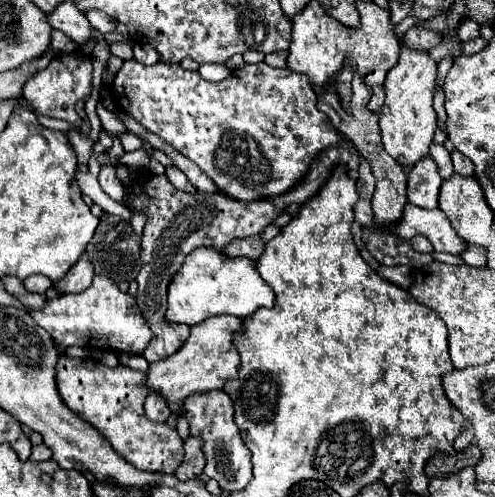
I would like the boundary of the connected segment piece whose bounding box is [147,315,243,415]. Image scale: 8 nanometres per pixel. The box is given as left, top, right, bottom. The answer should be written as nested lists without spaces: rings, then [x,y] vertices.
[[[218,315],[205,319],[201,323],[191,327],[189,339],[183,343],[183,347],[165,361],[151,363],[147,371],[147,383],[149,391],[163,395],[171,411],[177,415],[181,401],[197,391],[211,391],[211,389],[223,389],[227,379],[237,377],[241,357],[233,343],[233,335],[243,329],[243,319],[232,315]]]

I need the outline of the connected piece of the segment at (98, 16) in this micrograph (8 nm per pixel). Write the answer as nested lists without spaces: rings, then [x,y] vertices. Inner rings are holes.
[[[89,11],[89,13],[87,13],[87,19],[89,19],[89,23],[91,23],[101,35],[113,33],[115,27],[117,27],[117,23],[115,23],[109,15],[105,15],[103,11]]]

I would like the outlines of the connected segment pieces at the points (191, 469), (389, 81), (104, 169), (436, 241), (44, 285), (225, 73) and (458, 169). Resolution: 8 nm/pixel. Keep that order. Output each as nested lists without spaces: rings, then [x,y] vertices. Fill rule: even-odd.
[[[187,437],[185,441],[185,457],[183,463],[177,467],[177,471],[173,473],[179,481],[189,481],[195,479],[197,475],[203,473],[205,467],[205,457],[203,457],[203,439],[195,439],[195,437]]]
[[[401,47],[397,65],[387,73],[385,79],[385,105],[379,113],[381,141],[385,151],[405,169],[415,167],[421,159],[429,155],[433,143],[433,133],[437,129],[437,117],[433,111],[433,91],[435,91],[437,63],[425,51],[413,51]]]
[[[101,165],[101,173],[99,173],[99,183],[101,183],[101,189],[111,197],[115,199],[117,203],[125,203],[125,191],[123,191],[123,185],[121,181],[117,179],[115,175],[115,167],[107,167],[107,165]]]
[[[407,205],[405,217],[397,225],[393,225],[393,229],[387,231],[403,239],[423,235],[433,243],[437,253],[445,251],[445,253],[461,255],[467,249],[467,243],[455,233],[455,229],[451,227],[449,219],[441,209],[429,211],[429,209],[417,209],[415,205]]]
[[[31,275],[23,281],[23,287],[33,293],[45,293],[51,287],[51,281],[45,275]]]
[[[209,63],[201,65],[199,73],[207,81],[223,81],[223,79],[227,79],[231,75],[231,71],[225,65],[209,65]]]
[[[453,151],[451,153],[451,159],[453,159],[453,165],[455,165],[455,173],[461,175],[461,177],[471,177],[473,175],[473,163],[459,151]]]

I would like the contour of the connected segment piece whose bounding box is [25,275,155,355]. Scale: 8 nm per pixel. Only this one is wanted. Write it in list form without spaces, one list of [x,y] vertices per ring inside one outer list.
[[[97,275],[93,283],[77,295],[61,295],[47,301],[43,309],[25,309],[33,321],[43,327],[57,343],[77,345],[77,347],[97,347],[103,351],[117,351],[127,355],[141,355],[149,341],[155,337],[143,319],[135,297],[123,293],[109,277]]]

